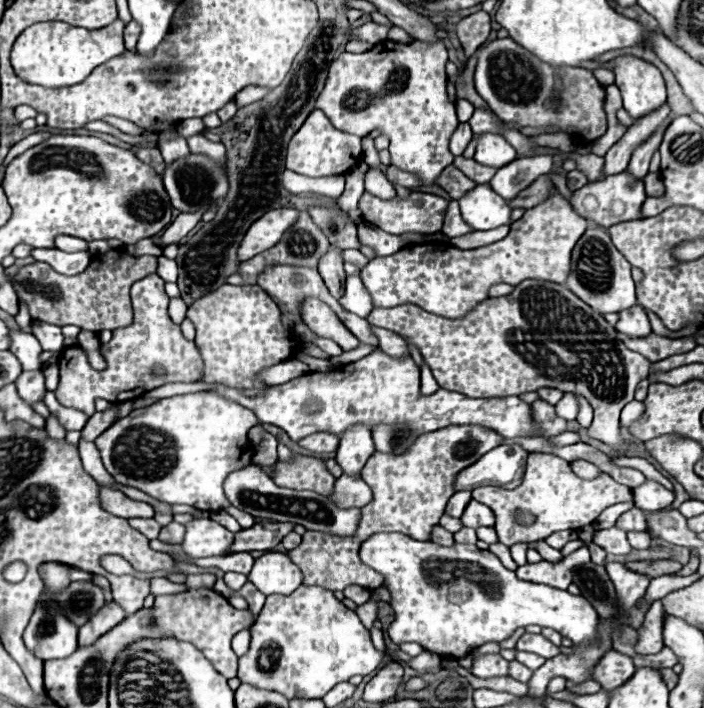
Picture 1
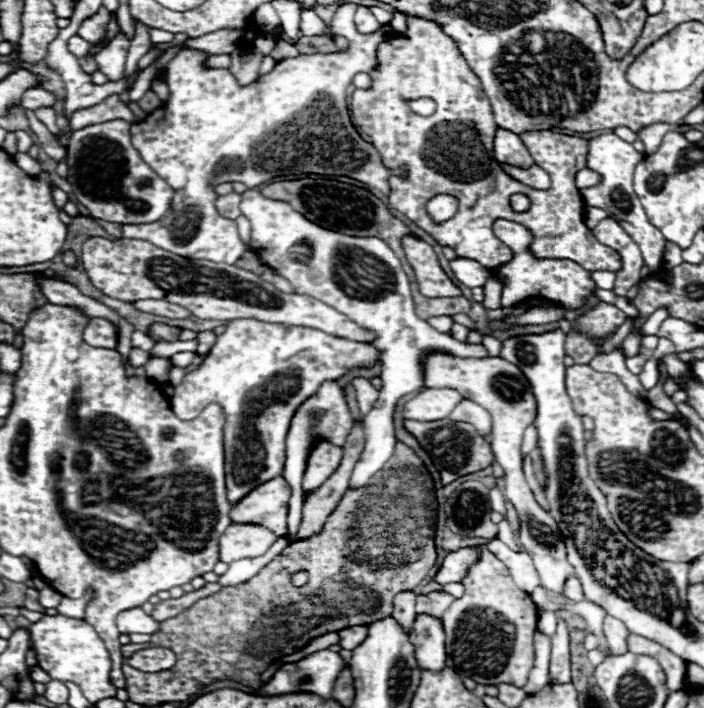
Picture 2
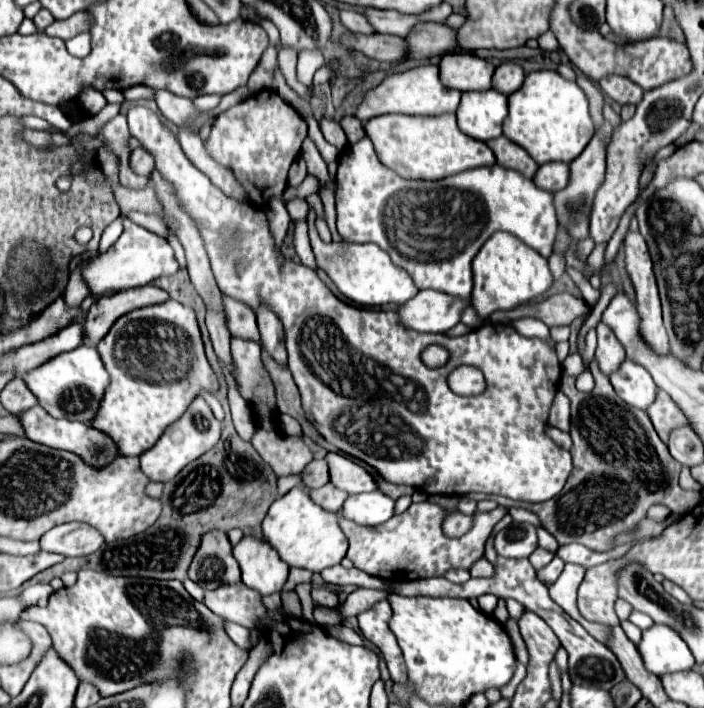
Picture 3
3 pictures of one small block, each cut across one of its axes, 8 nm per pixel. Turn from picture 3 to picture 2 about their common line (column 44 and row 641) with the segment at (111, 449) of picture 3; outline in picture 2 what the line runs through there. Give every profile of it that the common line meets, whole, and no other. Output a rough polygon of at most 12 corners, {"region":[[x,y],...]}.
{"region":[[418,614],[410,630],[422,670],[446,666],[440,618]]}

